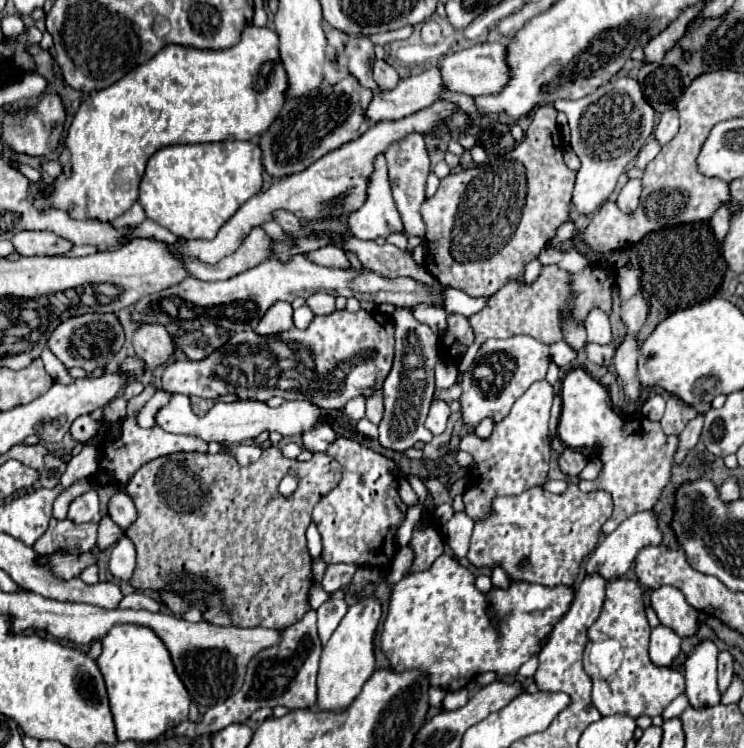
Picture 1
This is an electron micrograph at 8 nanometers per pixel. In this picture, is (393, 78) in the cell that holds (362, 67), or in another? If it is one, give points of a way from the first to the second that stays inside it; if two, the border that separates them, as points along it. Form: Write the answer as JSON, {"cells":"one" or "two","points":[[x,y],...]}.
{"cells":"two","points":[[374,58],[372,64],[372,72],[373,79],[379,86],[378,90]]}

